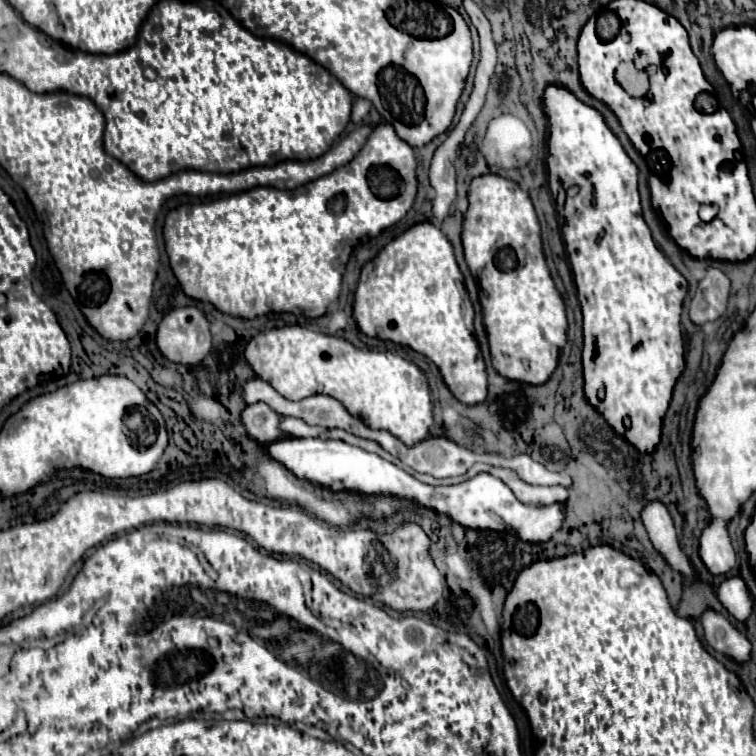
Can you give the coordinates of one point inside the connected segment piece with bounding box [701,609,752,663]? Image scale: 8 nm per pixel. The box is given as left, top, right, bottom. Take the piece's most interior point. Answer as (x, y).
(720, 634)

